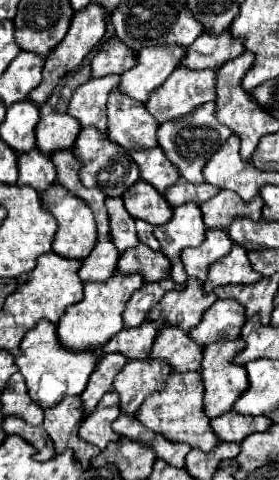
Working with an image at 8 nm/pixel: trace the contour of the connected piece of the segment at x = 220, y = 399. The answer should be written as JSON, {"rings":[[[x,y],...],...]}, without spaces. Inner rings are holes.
{"rings":[[[241,339],[229,343],[211,343],[203,347],[203,361],[201,361],[201,379],[205,387],[205,415],[215,419],[231,411],[237,395],[245,389],[245,367],[237,367],[229,363],[237,351],[245,347]]]}

